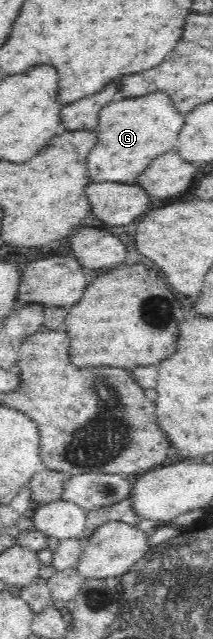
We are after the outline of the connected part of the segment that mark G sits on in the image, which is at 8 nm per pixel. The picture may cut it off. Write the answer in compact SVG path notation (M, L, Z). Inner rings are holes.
M162 91L139 98L116 98L99 113L96 142L87 159L91 183L135 184L154 159L177 149L183 124L184 117L173 110Z

